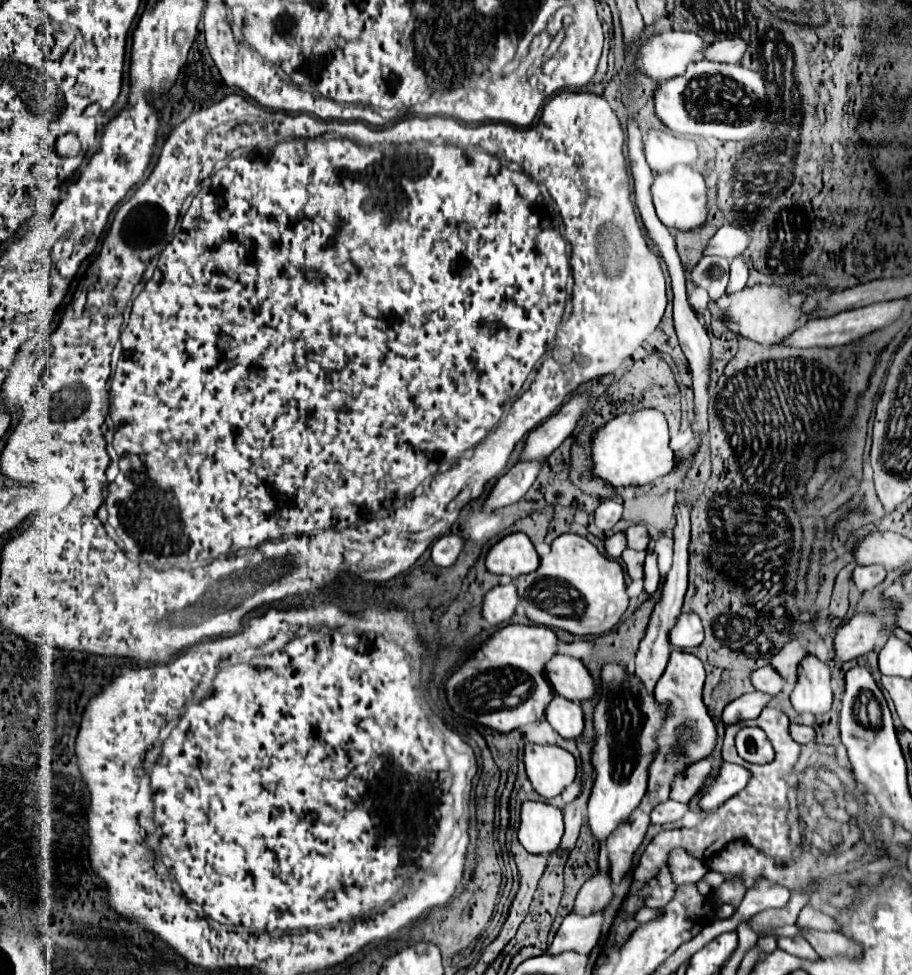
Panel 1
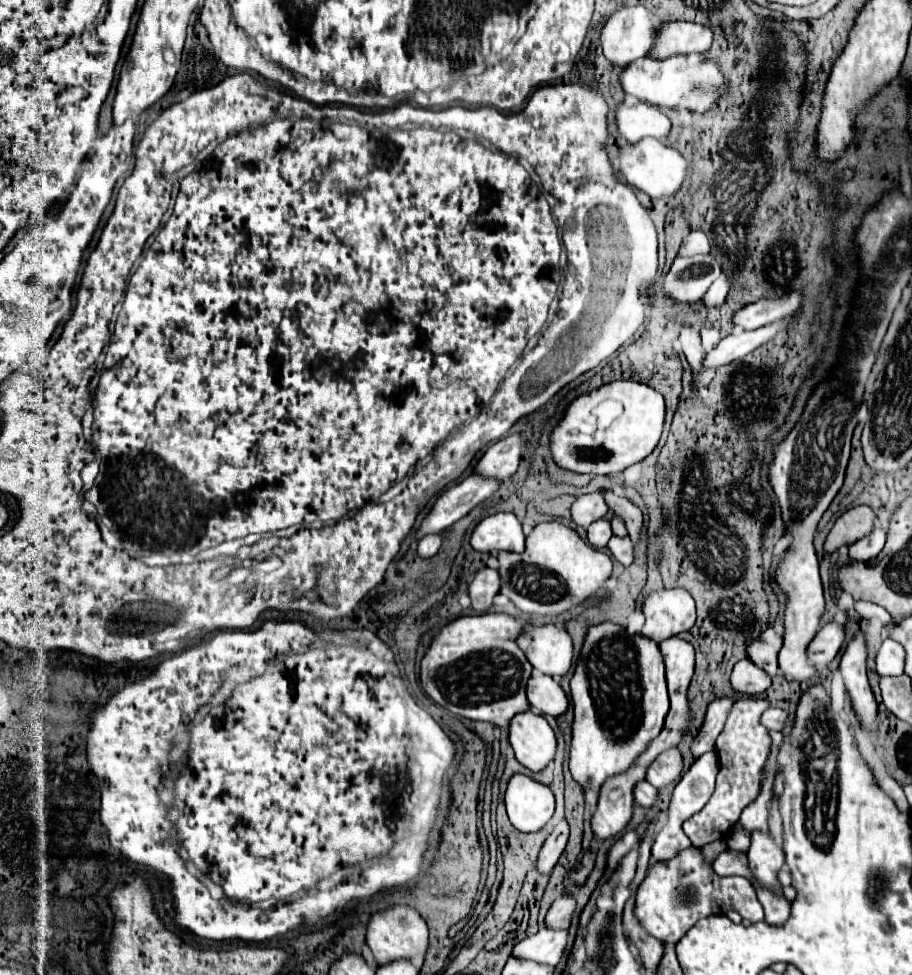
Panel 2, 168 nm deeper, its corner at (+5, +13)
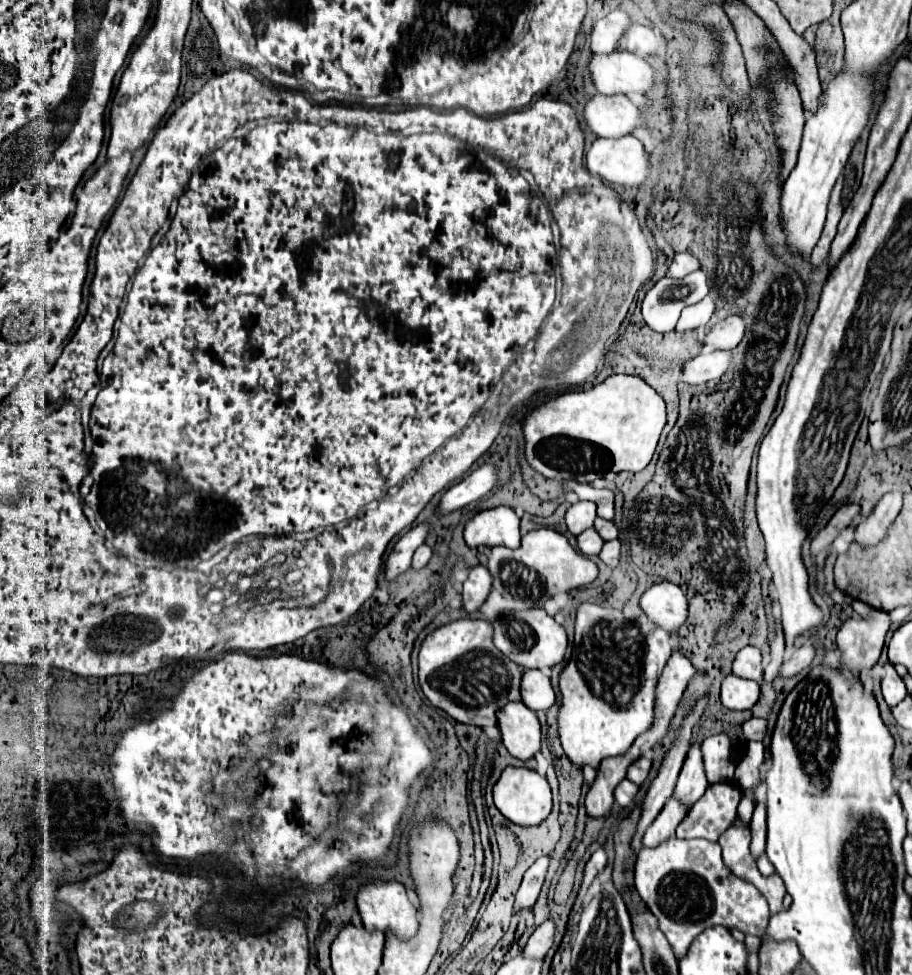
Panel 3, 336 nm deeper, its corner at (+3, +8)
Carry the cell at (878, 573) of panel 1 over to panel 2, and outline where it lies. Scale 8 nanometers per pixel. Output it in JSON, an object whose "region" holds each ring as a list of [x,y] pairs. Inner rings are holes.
{"region":[[[874,528],[868,536],[856,540],[850,544],[850,558],[852,560],[870,560],[876,558],[878,552],[882,550],[886,542],[886,530],[884,528]]]}

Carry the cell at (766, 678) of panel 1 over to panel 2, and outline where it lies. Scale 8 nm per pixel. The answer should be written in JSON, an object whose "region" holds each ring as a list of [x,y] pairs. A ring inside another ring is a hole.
{"region":[[[740,660],[736,662],[736,666],[732,668],[732,676],[730,676],[730,684],[734,688],[734,692],[744,694],[744,696],[756,696],[768,690],[768,686],[772,684],[772,678],[764,672],[758,670],[758,666],[754,666],[752,662]]]}

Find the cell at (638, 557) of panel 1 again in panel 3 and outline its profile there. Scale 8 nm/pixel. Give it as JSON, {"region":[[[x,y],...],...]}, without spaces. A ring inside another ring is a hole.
{"region":[[[614,539],[614,541],[606,541],[598,557],[600,557],[606,565],[616,567],[616,565],[620,563],[620,547],[622,547],[622,543],[620,543],[618,539]]]}

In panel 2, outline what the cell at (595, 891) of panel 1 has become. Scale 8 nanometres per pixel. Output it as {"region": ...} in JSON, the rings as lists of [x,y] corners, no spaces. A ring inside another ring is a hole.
{"region":[[[562,894],[560,898],[554,900],[554,904],[550,906],[546,918],[544,918],[544,926],[546,928],[568,928],[570,926],[570,918],[572,918],[572,912],[576,908],[576,900],[568,894]]]}

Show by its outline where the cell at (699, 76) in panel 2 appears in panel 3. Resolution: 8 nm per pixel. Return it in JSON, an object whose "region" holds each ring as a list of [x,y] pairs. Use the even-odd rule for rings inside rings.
{"region":[[[628,51],[592,55],[588,67],[596,89],[604,95],[622,93],[628,97],[644,97],[652,91],[656,79],[650,63]]]}

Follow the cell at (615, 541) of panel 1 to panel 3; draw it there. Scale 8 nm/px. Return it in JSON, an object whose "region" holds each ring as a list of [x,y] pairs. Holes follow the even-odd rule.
{"region":[[[592,527],[592,529],[586,529],[582,531],[582,535],[578,537],[578,549],[586,555],[586,557],[596,557],[602,549],[604,541],[600,539],[598,531]]]}

